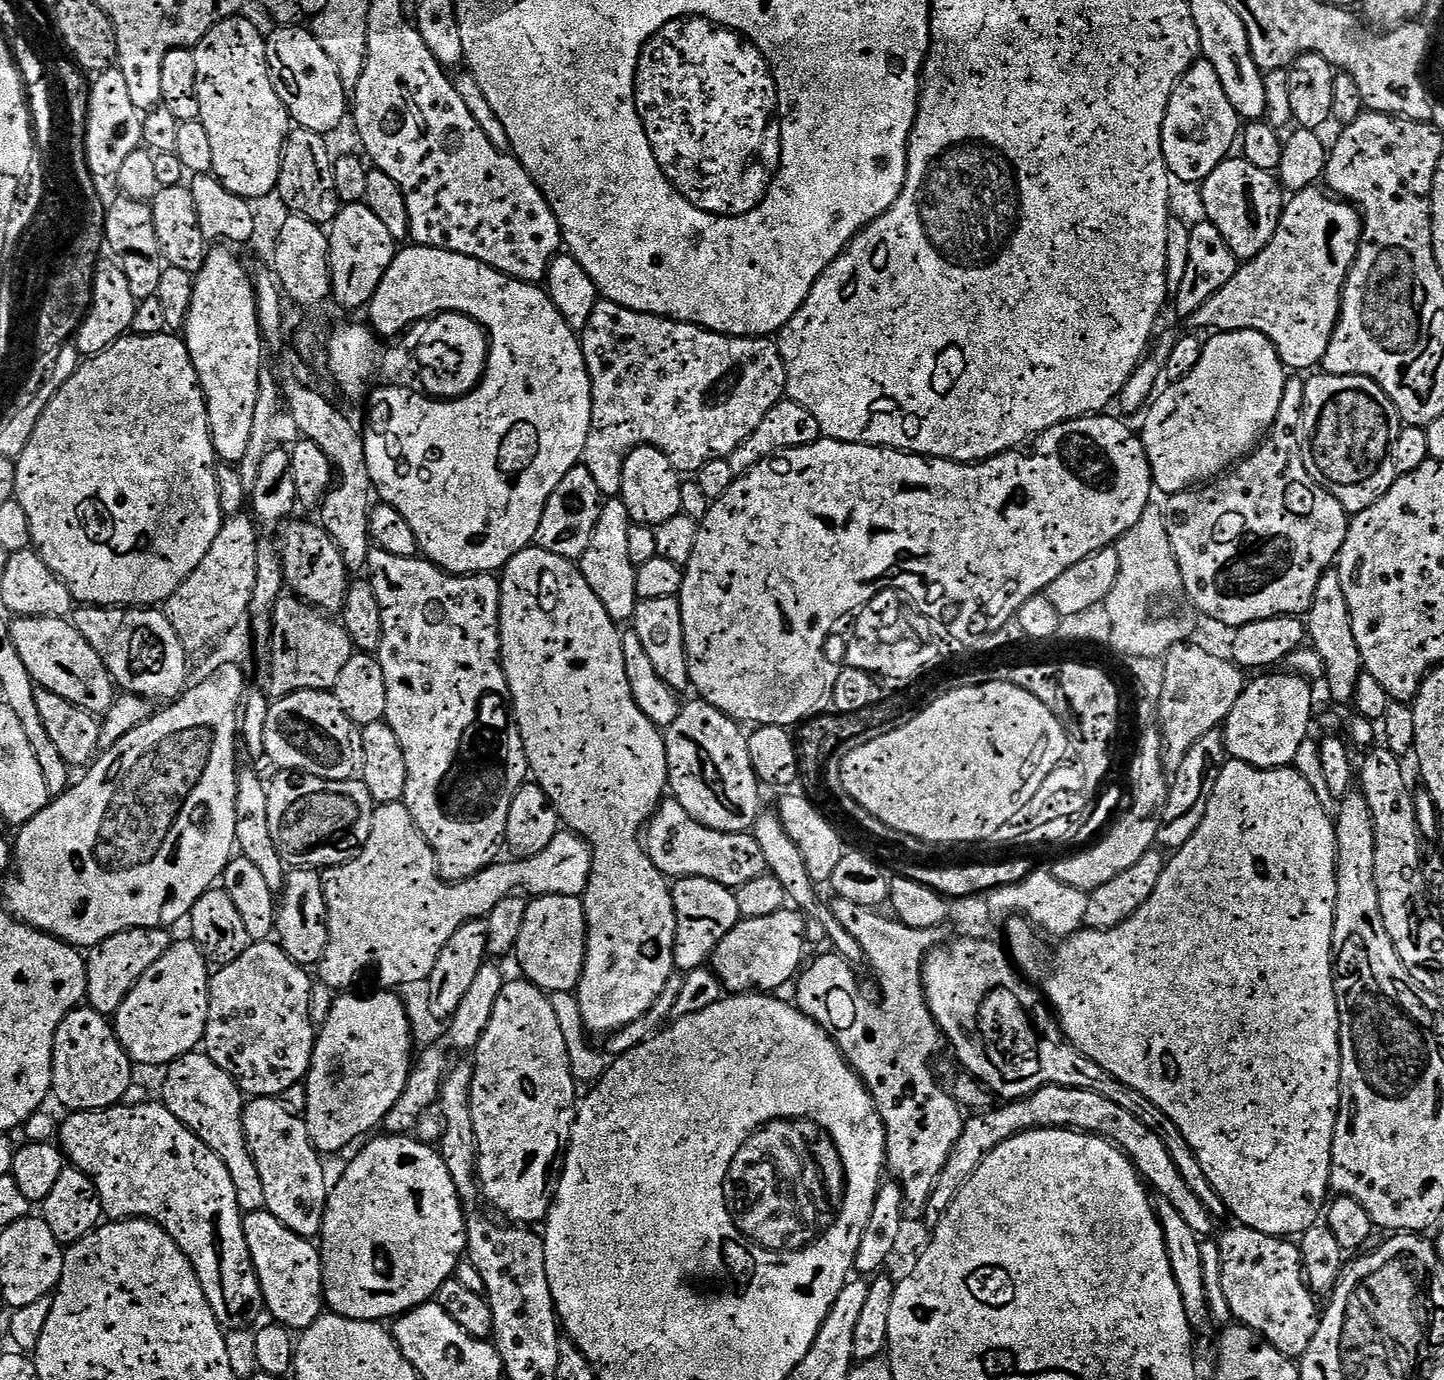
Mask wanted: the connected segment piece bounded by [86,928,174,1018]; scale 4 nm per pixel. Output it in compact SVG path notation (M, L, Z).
M127 928L101 944L95 944L87 953L88 966L88 994L87 1003L96 1012L109 1018L115 1017L116 1011L128 1000L130 990L166 954L166 950L174 943L171 931L164 928Z

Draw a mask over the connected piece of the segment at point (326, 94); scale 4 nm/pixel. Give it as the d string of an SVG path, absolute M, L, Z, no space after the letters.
M280 26L273 36L270 36L270 48L274 53L274 64L278 69L278 84L282 89L284 104L288 114L299 127L329 134L344 119L350 116L350 92L346 82L340 76L338 66L322 50L315 31L308 32L304 26Z

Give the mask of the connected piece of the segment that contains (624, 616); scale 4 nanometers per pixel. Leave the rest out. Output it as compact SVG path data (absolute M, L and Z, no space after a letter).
M609 499L604 505L600 521L594 530L594 538L590 538L590 546L586 554L578 561L580 573L584 575L586 582L590 582L590 590L598 594L610 618L617 622L631 621L635 617L636 606L640 600L636 581L638 566L630 558L630 530L633 526L623 499Z

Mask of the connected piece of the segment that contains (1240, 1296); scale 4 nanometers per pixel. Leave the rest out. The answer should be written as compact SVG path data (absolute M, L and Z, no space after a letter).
M1231 1226L1218 1238L1221 1254L1220 1292L1237 1325L1257 1332L1278 1354L1299 1361L1310 1350L1320 1325L1317 1297L1304 1279L1304 1259L1299 1243L1251 1228Z

